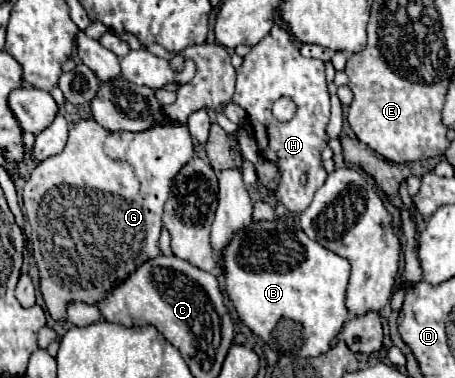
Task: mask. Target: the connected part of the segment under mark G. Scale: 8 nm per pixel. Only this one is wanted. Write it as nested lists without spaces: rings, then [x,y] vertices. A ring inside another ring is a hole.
[[[204,42],[198,46],[188,46],[180,52],[168,52],[160,44],[146,46],[152,54],[162,58],[174,58],[176,54],[184,58],[192,58],[196,62],[196,76],[192,82],[180,86],[176,90],[176,102],[172,106],[164,106],[164,114],[172,118],[176,124],[156,126],[156,130],[146,130],[144,134],[128,134],[128,132],[110,132],[102,128],[96,120],[82,120],[74,124],[70,130],[70,138],[66,148],[42,160],[24,186],[24,212],[30,222],[30,246],[32,256],[40,274],[40,294],[44,298],[44,308],[54,322],[66,322],[66,308],[70,302],[98,304],[108,298],[108,294],[124,282],[138,266],[146,260],[160,256],[158,238],[162,230],[162,212],[164,202],[172,190],[174,176],[192,160],[194,146],[186,128],[186,118],[200,108],[218,108],[232,100],[236,70],[230,62],[230,54],[222,44]],[[80,224],[84,224],[90,232],[80,232]]]

